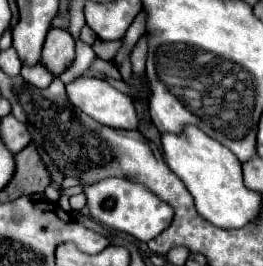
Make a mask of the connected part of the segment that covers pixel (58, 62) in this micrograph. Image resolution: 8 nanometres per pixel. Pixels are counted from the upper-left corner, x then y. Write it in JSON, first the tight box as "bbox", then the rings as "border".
{"bbox":[41,28,75,76],"border":[[[51,28],[43,46],[41,62],[49,66],[49,70],[59,76],[73,64],[75,58],[75,40],[65,28]]]}

